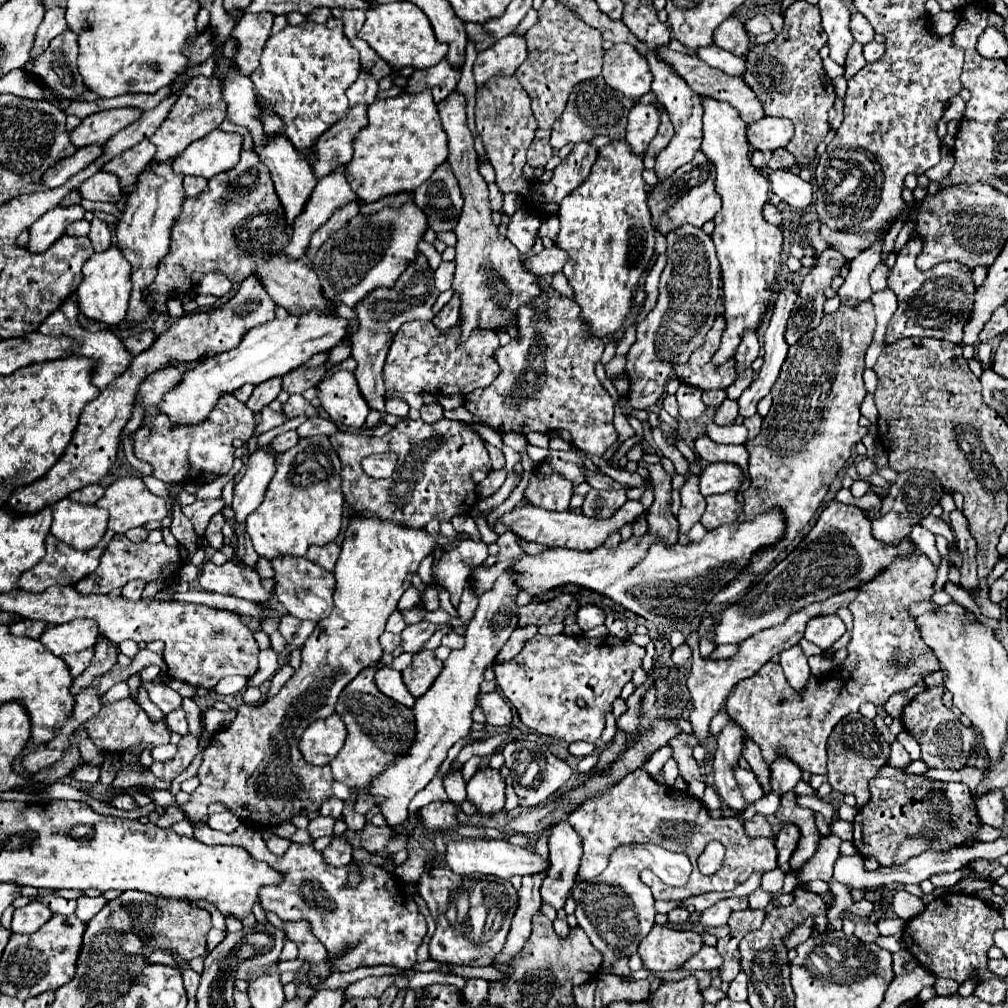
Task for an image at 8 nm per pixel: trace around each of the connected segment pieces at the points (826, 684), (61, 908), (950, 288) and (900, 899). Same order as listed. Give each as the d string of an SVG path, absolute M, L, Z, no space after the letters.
M913 551L909 557L897 557L889 569L883 569L869 585L863 585L857 599L849 605L853 613L853 639L847 645L847 661L833 677L811 675L801 695L789 687L781 665L773 661L767 661L753 677L735 685L733 695L725 703L725 711L761 747L767 763L773 763L775 755L785 753L803 771L825 775L827 737L845 715L857 711L867 701L883 705L893 693L913 687L927 673L939 669L937 657L919 637L915 619L907 615L911 603L925 601L933 595L935 577L937 567L931 559L921 551Z
M49 893L49 895L37 895L37 899L43 905L47 905L53 913L61 913L61 915L71 915L75 911L75 907L77 907L77 901L63 899L63 897L53 895L53 893Z
M911 237L907 245L899 251L897 263L891 269L891 275L887 279L889 289L897 295L899 307L887 325L885 343L891 345L905 337L933 337L933 339L959 343L963 325L969 319L973 309L975 285L971 279L971 271L963 269L963 265L955 261L935 265L929 271L919 271L915 267L917 251L921 251L921 239Z
M897 891L893 897L893 911L897 913L899 919L909 921L909 917L917 917L917 913L921 913L921 909L925 909L923 901L915 895L909 895L907 891Z

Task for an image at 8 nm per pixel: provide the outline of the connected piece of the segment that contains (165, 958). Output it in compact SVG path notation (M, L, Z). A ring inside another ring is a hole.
M160 950L155 951L150 956L146 957L146 959L150 963L166 963L167 965L169 965L169 966L173 967L174 969L177 969L178 971L180 971L180 973L182 974L182 969L177 967L172 956L167 954L164 951L160 951Z

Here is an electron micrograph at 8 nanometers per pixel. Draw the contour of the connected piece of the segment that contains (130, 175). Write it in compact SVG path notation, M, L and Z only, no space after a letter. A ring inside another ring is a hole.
M145 139L145 141L137 143L135 147L123 151L121 155L113 157L111 161L107 161L101 167L101 171L117 175L121 187L125 187L125 185L131 185L137 181L139 173L143 173L147 169L153 155L155 155L155 145L149 139Z

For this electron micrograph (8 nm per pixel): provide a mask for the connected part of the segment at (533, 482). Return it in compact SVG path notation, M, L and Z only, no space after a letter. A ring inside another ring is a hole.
M545 463L533 467L529 485L525 489L525 499L531 505L553 511L567 511L571 495L573 495L571 481L567 481L559 473L553 473L553 469L549 469L549 465Z

